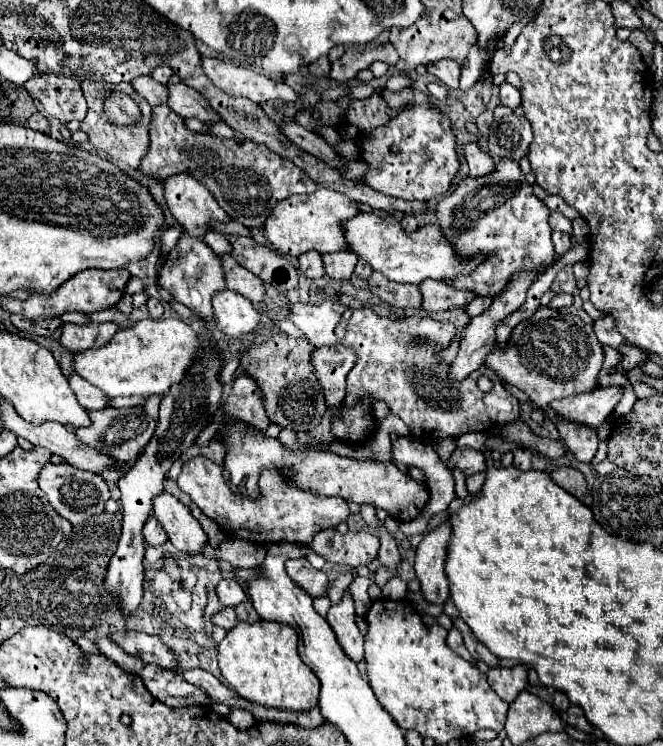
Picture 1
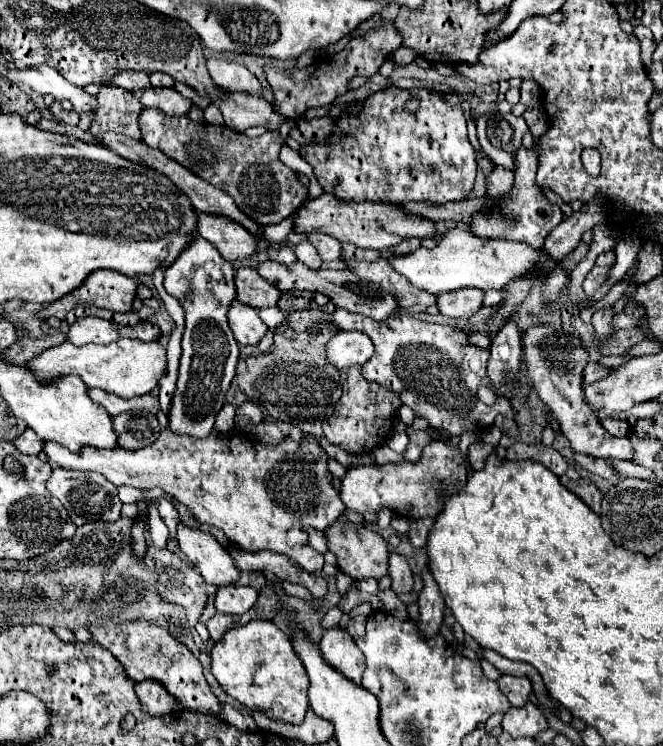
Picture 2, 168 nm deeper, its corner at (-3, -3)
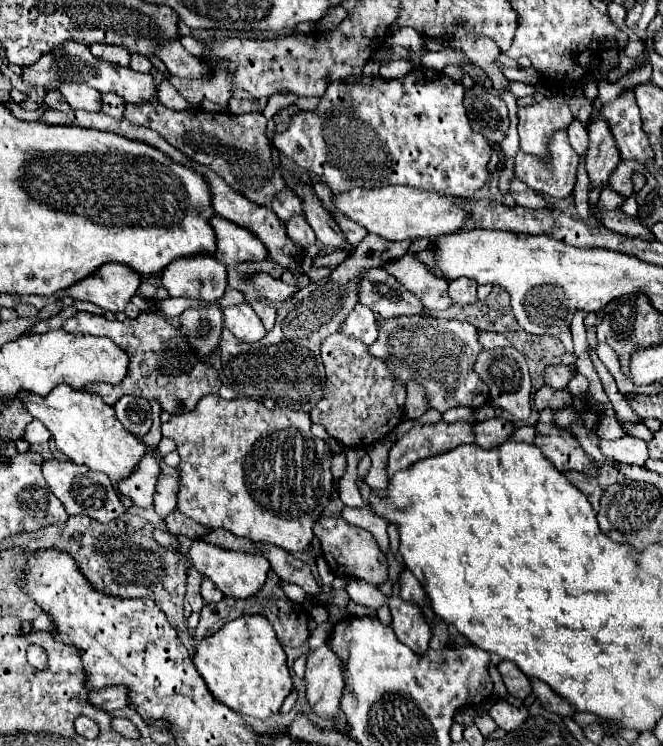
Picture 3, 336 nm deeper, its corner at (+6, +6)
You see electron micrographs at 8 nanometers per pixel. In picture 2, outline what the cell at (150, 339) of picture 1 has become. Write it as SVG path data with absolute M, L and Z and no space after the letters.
M120 339L110 345L72 345L64 341L62 345L50 347L38 357L30 359L26 365L32 375L38 375L40 383L50 383L52 379L64 375L78 375L88 387L100 387L122 399L132 399L150 393L158 387L158 379L166 369L166 349L160 343L142 343L136 339Z

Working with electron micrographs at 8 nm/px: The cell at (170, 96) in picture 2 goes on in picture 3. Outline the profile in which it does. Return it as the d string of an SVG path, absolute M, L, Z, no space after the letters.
M71 42L69 46L61 46L61 50L53 50L53 54L45 54L45 58L37 60L33 66L23 68L23 80L29 86L41 86L45 90L53 90L61 82L81 82L99 92L115 92L121 98L125 98L125 102L131 102L131 104L157 102L157 84L151 74L141 74L131 68L121 68L115 64L101 62L93 58L87 46L81 46L77 42Z

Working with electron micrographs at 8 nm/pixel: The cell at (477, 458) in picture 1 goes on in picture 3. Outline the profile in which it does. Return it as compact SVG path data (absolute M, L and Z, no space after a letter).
M491 418L485 422L475 422L473 424L475 444L481 448L495 448L509 438L511 430L513 426L505 418Z

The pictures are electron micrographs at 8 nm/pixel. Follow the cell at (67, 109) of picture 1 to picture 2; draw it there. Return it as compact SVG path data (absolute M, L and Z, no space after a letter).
M54 101L54 103L48 107L48 111L50 111L60 123L64 123L64 125L78 125L80 115L78 115L76 111L66 111L58 101Z

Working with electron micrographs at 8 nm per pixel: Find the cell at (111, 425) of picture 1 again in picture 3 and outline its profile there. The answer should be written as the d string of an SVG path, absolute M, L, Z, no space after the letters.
M123 396L117 400L117 404L113 406L119 422L125 426L125 430L129 430L131 434L135 434L137 438L143 438L153 420L151 420L151 406L145 398L135 398L135 396Z

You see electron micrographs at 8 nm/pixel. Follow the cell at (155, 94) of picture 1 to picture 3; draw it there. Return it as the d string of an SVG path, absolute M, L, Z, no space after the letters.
M93 44L89 48L93 52L95 58L103 58L105 62L113 62L113 64L119 64L119 66L129 66L129 52L127 50L121 50L121 46L101 46L101 44Z

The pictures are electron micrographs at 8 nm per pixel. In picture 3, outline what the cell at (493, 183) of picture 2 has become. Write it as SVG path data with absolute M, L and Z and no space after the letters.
M513 178L509 182L509 194L515 198L515 202L523 208L529 210L541 210L541 208L549 208L549 204L545 202L545 198L541 194L537 194L535 190L531 190L529 186L525 186L525 182L519 182L519 178Z

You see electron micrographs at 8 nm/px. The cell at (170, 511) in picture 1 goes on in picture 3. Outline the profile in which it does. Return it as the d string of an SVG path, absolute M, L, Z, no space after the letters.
M203 540L191 542L189 560L191 560L195 570L199 570L203 576L211 578L215 582L215 586L219 590L223 590L225 596L231 596L231 598L247 598L247 596L255 594L263 586L267 572L269 572L269 562L263 556L223 550L215 544L209 544L209 542L203 542Z

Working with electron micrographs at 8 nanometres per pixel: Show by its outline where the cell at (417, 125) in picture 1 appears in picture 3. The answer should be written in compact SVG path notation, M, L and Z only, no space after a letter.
M423 66L413 68L405 78L399 80L385 80L381 76L361 76L361 78L345 78L345 80L337 80L333 84L329 84L329 90L323 94L319 106L311 112L299 112L291 118L291 126L287 132L275 134L273 136L273 144L275 148L285 154L289 160L293 160L295 164L299 164L303 170L307 172L315 172L321 174L321 178L325 178L327 186L333 192L345 192L351 190L355 186L361 188L377 188L377 186L389 186L389 184L403 184L403 186L411 186L417 190L429 190L429 192L437 192L437 194L449 194L449 196L473 196L475 190L479 190L483 184L487 184L487 162L493 154L489 142L485 138L481 138L481 134L473 132L469 126L469 118L463 106L463 96L465 96L465 88L457 82L453 82L449 76L445 76L443 72L433 72L433 70L425 70Z

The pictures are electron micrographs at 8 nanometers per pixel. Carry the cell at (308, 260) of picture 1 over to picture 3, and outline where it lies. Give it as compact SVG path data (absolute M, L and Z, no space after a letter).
M303 216L291 218L291 222L285 226L287 226L287 236L293 240L295 246L307 248L309 244L315 244L315 234Z

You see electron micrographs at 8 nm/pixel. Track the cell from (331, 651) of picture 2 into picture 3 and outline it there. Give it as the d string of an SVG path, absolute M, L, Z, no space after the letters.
M329 644L309 652L307 656L307 670L305 670L305 684L307 684L307 700L311 708L333 720L341 716L341 694L345 688L345 664L333 652Z

